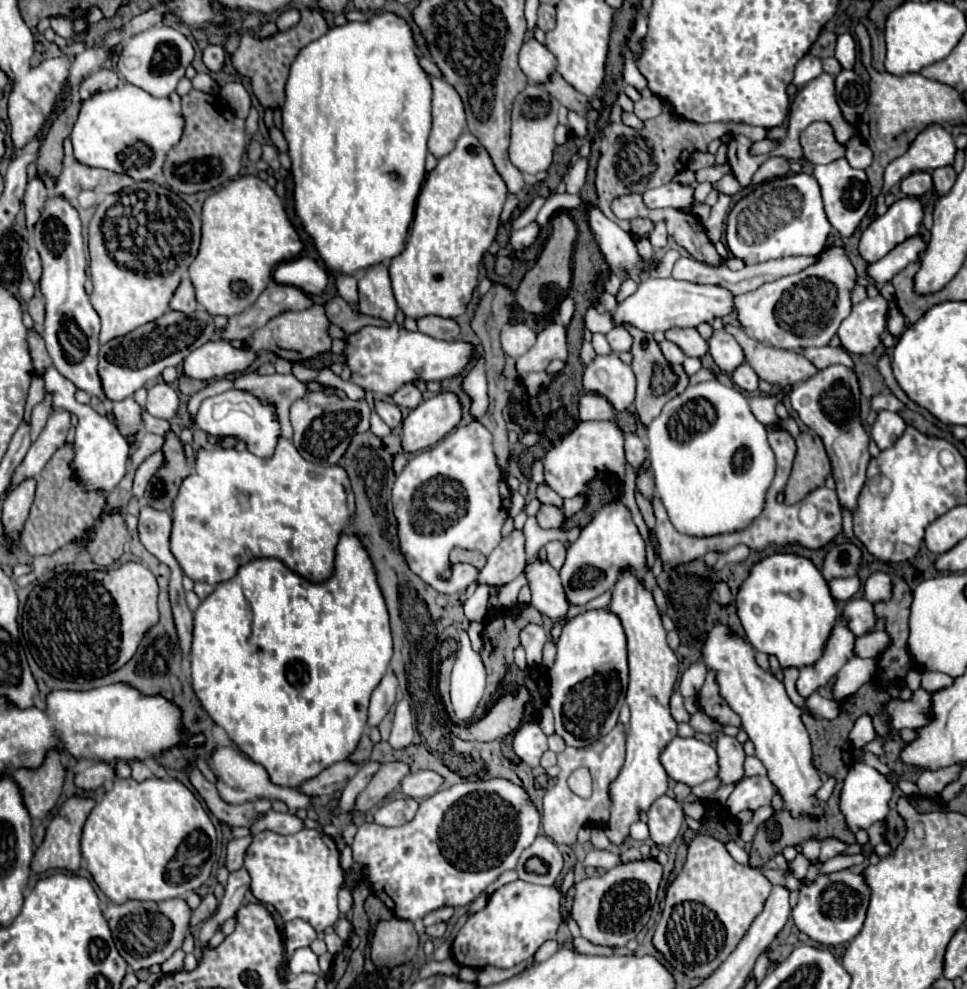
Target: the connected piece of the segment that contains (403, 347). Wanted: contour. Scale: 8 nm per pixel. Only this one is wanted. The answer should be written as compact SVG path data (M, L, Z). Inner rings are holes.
M392 324L390 328L366 326L346 338L344 354L346 364L352 370L350 380L364 390L372 390L374 394L380 392L382 398L388 398L388 394L392 394L392 390L396 390L396 386L402 386L404 382L412 382L416 378L422 378L426 382L440 382L464 372L464 366L472 360L472 344L434 340L426 334L398 328L398 324Z

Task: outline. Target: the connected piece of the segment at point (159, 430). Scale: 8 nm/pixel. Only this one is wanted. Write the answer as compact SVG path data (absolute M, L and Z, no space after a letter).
M144 412L142 414L142 424L144 429L148 430L148 432L152 432L152 434L164 434L164 432L168 432L170 430L170 424L166 420L158 420L158 418L154 418L154 416L150 416L148 412Z

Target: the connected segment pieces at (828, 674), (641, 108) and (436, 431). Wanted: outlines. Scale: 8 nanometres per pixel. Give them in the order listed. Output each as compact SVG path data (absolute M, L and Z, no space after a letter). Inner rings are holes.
M840 618L824 648L824 656L816 664L800 668L800 676L796 680L798 694L802 698L808 698L818 688L826 686L832 680L832 676L836 676L838 670L846 664L846 660L854 656L852 648L854 648L854 634L844 626L844 618Z
M650 96L650 98L642 98L638 102L634 102L634 114L640 118L640 120L648 120L648 118L654 118L656 114L662 112L662 104L656 96Z
M440 392L416 406L402 420L404 452L418 452L444 438L462 416L462 406L452 392Z

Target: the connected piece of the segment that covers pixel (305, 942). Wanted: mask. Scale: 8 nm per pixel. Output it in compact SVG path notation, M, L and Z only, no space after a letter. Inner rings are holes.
M290 920L284 926L284 946L286 946L286 954L292 956L298 948L310 946L316 940L316 932L312 930L312 926L304 920Z

